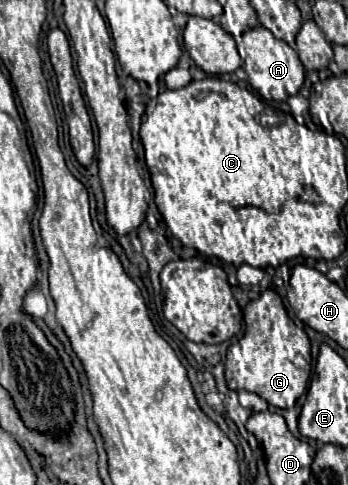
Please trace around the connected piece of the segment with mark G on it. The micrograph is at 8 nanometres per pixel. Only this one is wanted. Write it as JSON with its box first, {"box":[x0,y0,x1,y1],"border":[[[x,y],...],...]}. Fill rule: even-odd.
{"box":[226,290,313,408],"border":[[[265,290],[257,300],[251,300],[245,306],[243,316],[245,334],[238,344],[231,345],[226,353],[227,386],[231,390],[255,392],[271,406],[291,408],[297,398],[306,391],[313,367],[311,343],[307,334],[302,328],[295,326],[295,322],[291,322],[283,300],[273,290]],[[297,358],[303,358],[305,364],[297,364]]]}

